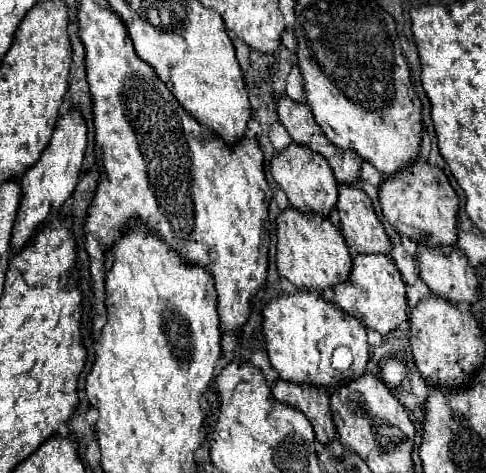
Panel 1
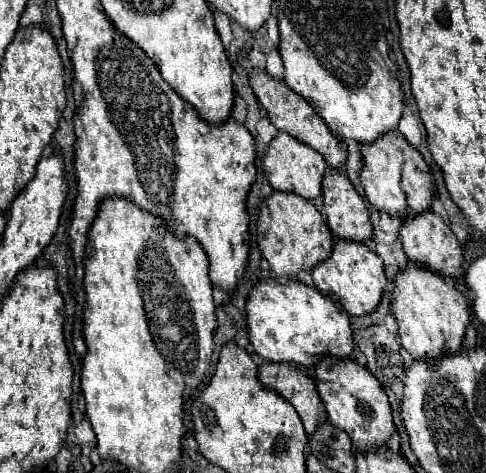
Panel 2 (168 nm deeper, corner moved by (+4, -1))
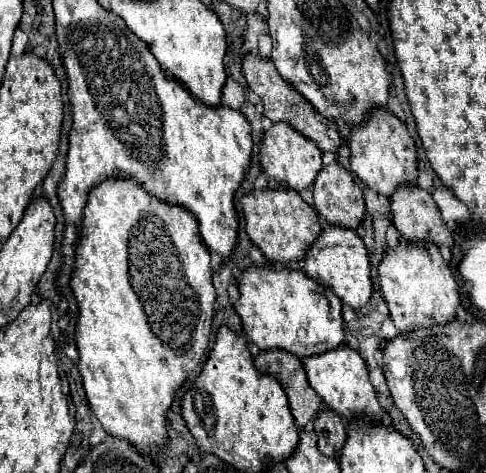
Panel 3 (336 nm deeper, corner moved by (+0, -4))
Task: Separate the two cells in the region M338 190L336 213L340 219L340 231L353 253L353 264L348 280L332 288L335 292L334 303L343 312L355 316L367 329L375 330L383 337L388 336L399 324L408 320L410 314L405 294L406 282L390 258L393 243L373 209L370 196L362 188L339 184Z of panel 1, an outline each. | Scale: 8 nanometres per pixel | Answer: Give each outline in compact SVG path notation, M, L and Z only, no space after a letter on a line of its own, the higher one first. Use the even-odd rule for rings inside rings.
M339 184L338 199L335 205L340 219L340 231L343 233L347 247L353 254L385 254L390 255L393 243L385 233L383 223L377 217L371 198L362 188Z
M353 254L353 264L348 280L333 289L334 303L343 312L355 316L367 329L388 336L399 324L408 320L410 307L405 294L406 282L397 265L385 254Z

